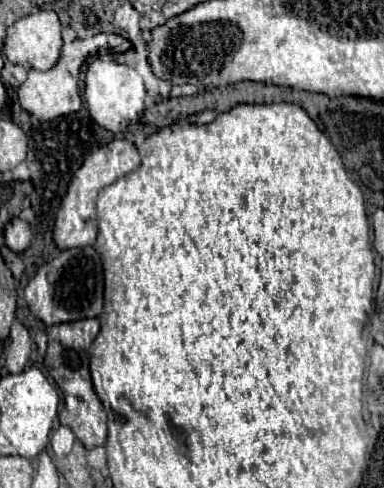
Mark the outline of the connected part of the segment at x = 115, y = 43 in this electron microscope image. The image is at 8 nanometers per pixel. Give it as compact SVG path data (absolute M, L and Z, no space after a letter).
M94 35L90 39L76 39L72 43L64 43L60 61L50 69L50 71L28 71L28 79L20 85L18 89L18 101L24 111L34 115L40 121L50 121L60 115L74 113L82 107L82 99L78 93L78 71L82 63L88 59L88 55L98 53L112 53L112 51L126 51L130 47L130 41L120 37L120 35Z

